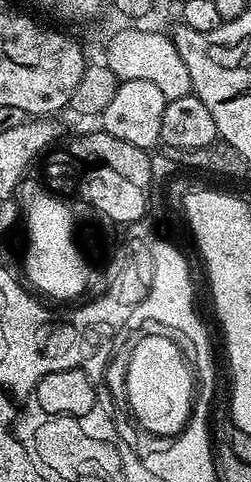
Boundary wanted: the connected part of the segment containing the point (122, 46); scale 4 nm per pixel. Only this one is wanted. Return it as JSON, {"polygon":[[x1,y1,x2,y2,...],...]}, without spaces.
{"polygon":[[128,26,121,32,116,32,108,40,108,49,102,56,103,63,119,80,137,80,138,82,150,82,158,86,167,100,182,98,192,92,190,82,190,70,186,70,186,62,182,54,178,54,176,43,171,35,160,32,139,32,136,26]]}

